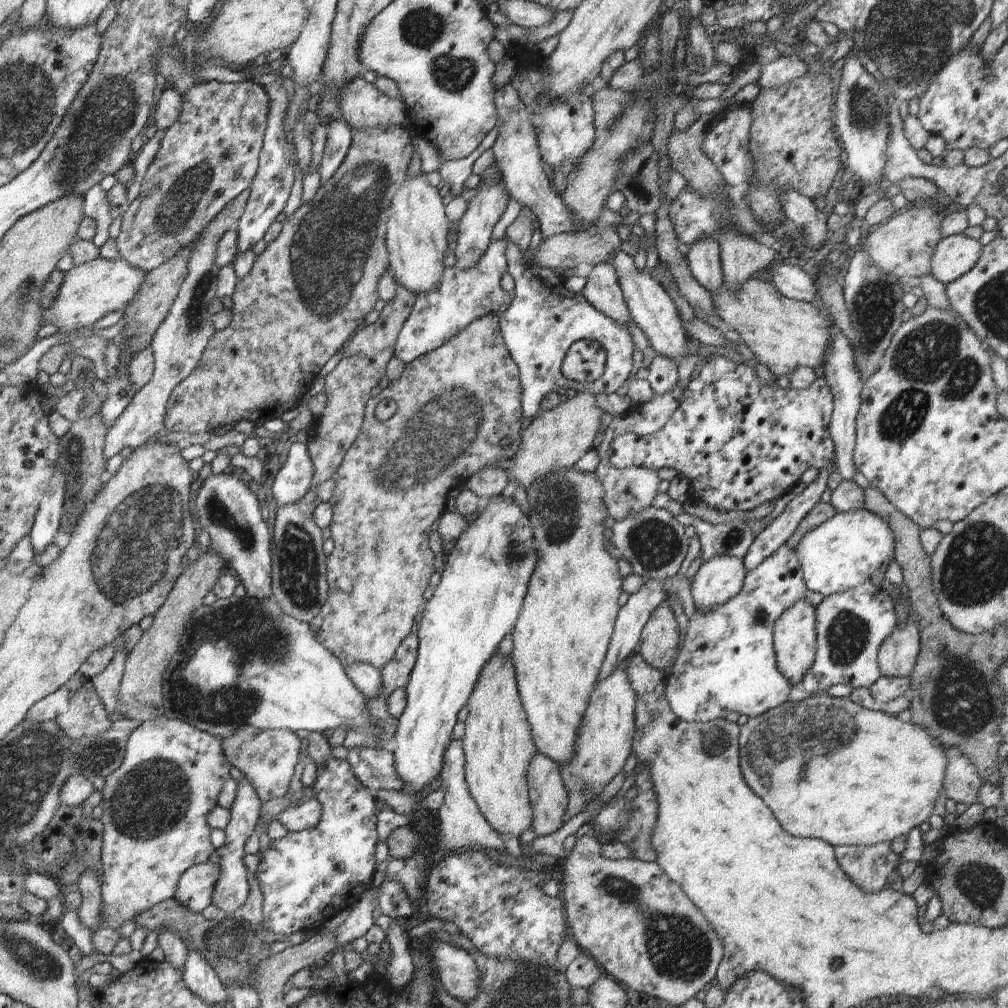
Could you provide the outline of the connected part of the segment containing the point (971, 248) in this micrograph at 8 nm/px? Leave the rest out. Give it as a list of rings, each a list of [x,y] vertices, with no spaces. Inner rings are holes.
[[[964,233],[941,238],[931,258],[931,274],[947,286],[972,270],[982,251],[980,241],[966,237]]]

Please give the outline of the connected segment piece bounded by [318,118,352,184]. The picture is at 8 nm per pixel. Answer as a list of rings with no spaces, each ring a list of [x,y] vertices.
[[[332,119],[327,127],[324,152],[319,164],[320,184],[324,184],[338,170],[352,142],[352,130],[342,119]]]

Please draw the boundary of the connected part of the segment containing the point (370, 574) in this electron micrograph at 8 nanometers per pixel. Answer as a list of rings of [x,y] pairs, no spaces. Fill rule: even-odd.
[[[498,314],[484,315],[478,320],[471,322],[464,330],[461,330],[456,336],[447,340],[441,347],[429,352],[428,354],[419,356],[412,362],[405,363],[405,369],[402,374],[389,385],[382,389],[380,394],[368,399],[363,425],[360,434],[352,443],[352,446],[343,456],[341,465],[337,468],[336,474],[332,480],[335,482],[335,489],[329,499],[330,506],[333,510],[334,518],[330,527],[332,532],[332,540],[334,540],[334,552],[328,556],[328,584],[330,584],[330,594],[326,604],[322,606],[320,614],[314,617],[314,620],[309,622],[310,630],[314,638],[329,650],[346,668],[352,662],[363,662],[381,669],[392,658],[396,652],[398,645],[410,634],[415,631],[416,622],[414,618],[422,613],[425,609],[426,600],[423,597],[424,590],[427,589],[428,579],[432,576],[434,570],[435,554],[428,545],[428,537],[432,533],[432,524],[436,520],[440,520],[445,513],[447,494],[453,488],[460,487],[467,482],[470,475],[476,474],[485,466],[502,467],[505,471],[510,472],[514,466],[516,451],[520,448],[522,422],[524,422],[523,410],[521,409],[521,384],[519,381],[519,368],[511,357],[503,334],[499,325]],[[384,398],[392,398],[397,404],[395,414],[387,421],[380,421],[374,415],[376,405]],[[338,578],[350,578],[352,582],[352,590],[344,592],[342,588],[338,588]]]

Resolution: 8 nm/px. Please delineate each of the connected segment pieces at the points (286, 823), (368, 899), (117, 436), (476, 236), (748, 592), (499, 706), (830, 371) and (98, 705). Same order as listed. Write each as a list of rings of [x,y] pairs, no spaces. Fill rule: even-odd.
[[[308,798],[289,806],[276,816],[276,820],[293,833],[314,828],[320,822],[321,812],[321,804],[314,798]]]
[[[372,886],[352,907],[346,922],[335,930],[337,946],[354,942],[356,938],[364,936],[375,925],[372,911],[375,905],[378,904],[378,891],[379,888]]]
[[[250,188],[243,190],[231,200],[201,232],[197,243],[191,248],[187,260],[187,275],[182,281],[176,300],[170,307],[168,316],[154,333],[151,349],[154,355],[155,369],[150,382],[141,391],[136,391],[130,404],[118,416],[117,421],[107,428],[103,457],[107,461],[123,448],[142,446],[148,439],[156,436],[165,428],[165,406],[172,390],[178,386],[197,366],[201,354],[206,350],[211,334],[216,331],[212,327],[211,315],[206,310],[208,303],[216,294],[218,271],[221,269],[215,261],[215,250],[218,241],[227,230],[236,226],[244,214]]]
[[[497,163],[481,172],[481,181],[479,182],[476,196],[468,201],[466,211],[458,221],[457,245],[454,252],[457,258],[456,267],[467,269],[477,265],[478,260],[486,252],[490,244],[492,228],[496,226],[496,223],[506,210],[510,196],[505,189],[505,184],[501,181],[501,176],[498,174]]]
[[[784,543],[774,554],[771,554],[768,558],[764,559],[754,570],[747,571],[742,590],[734,596],[729,598],[723,605],[706,609],[703,613],[698,610],[688,618],[688,628],[686,628],[686,635],[684,636],[680,651],[676,657],[674,665],[666,675],[666,688],[665,695],[668,699],[671,711],[680,719],[689,723],[705,723],[714,719],[725,719],[728,713],[736,712],[736,714],[744,714],[749,718],[760,716],[767,713],[768,710],[774,707],[780,706],[782,703],[788,701],[788,694],[792,690],[791,682],[788,682],[787,678],[784,678],[783,674],[780,674],[778,667],[776,666],[775,650],[773,647],[773,628],[776,620],[780,618],[780,615],[788,610],[791,606],[794,606],[800,599],[806,598],[809,593],[807,584],[804,582],[803,572],[801,569],[800,561],[796,556],[793,549],[788,547]]]
[[[494,653],[485,663],[468,697],[463,753],[465,781],[484,818],[498,833],[519,836],[531,828],[532,806],[527,772],[537,748],[518,692],[511,657]]]
[[[833,322],[829,331],[829,343],[823,354],[825,379],[833,396],[833,411],[829,422],[829,433],[835,444],[835,470],[841,475],[842,480],[852,481],[857,471],[853,461],[853,450],[856,444],[855,418],[859,413],[860,393],[863,389],[864,380],[862,380],[857,369],[855,350],[849,340]]]
[[[86,679],[83,687],[69,696],[69,709],[54,722],[75,741],[83,736],[94,738],[95,734],[107,731],[111,720],[91,680]]]

